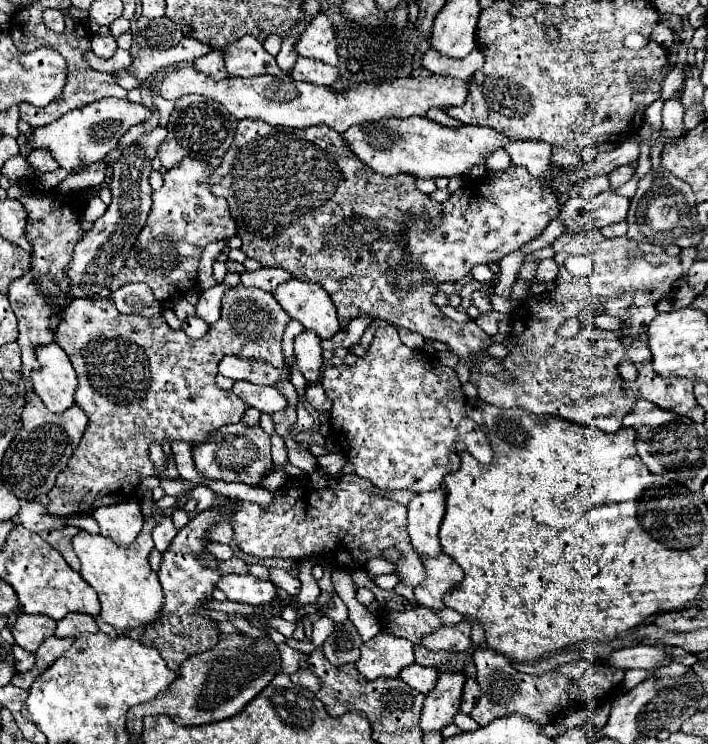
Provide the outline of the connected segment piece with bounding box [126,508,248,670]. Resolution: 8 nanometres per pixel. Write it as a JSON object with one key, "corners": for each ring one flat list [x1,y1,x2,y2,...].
{"corners":[[210,508,204,510,202,514,198,514,196,518,192,518,182,530,178,530,178,534,174,536,170,548,164,552,162,558,162,566,158,570,158,578,164,590,164,604,160,610,160,620,156,620,154,624,146,624,146,626,138,626,138,628,130,628,126,632,126,636,144,642,144,644,156,644,156,648,160,650,160,656,166,660,170,670,178,670,180,664,196,654,208,652,218,644,220,631,215,627,217,621,200,616,196,610,202,606,206,600,213,599,212,594,215,585,224,572,248,572,246,570,246,562,232,558,228,562,222,562,222,570,212,570,212,568,204,568,200,566,200,562,196,560,198,552,204,552,204,544,206,544,206,530,210,528,210,524,214,524,214,520,220,518,220,510,218,508]]}

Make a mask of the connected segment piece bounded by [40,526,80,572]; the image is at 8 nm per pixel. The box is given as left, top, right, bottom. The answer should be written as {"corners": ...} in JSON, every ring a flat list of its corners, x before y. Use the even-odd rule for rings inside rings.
{"corners":[[64,526,64,528,60,528,60,530,44,530,44,532,40,532,40,536,42,536,42,540,46,540,54,550,58,550,58,552,62,554,62,558,68,562,68,566,70,566,72,570,78,572,80,564,78,564,78,558,74,556,74,550,70,548,70,540,72,540,74,532,80,532,80,530,74,528,74,526]]}

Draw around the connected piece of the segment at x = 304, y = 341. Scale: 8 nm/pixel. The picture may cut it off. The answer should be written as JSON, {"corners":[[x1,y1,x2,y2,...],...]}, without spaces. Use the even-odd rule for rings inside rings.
{"corners":[[304,330,294,340,294,354,296,364,302,370,308,384,316,384,320,380,320,368,324,362,322,348,320,348,320,336,316,332]]}

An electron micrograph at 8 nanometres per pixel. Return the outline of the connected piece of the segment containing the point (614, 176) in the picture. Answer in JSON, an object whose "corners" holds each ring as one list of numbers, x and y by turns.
{"corners":[[620,166,620,168,616,168,614,172,608,174,608,180,610,180,612,188,616,190,616,188,620,188,622,184,626,184,626,182,632,178,632,174,634,174,634,168,632,168,632,166]]}

